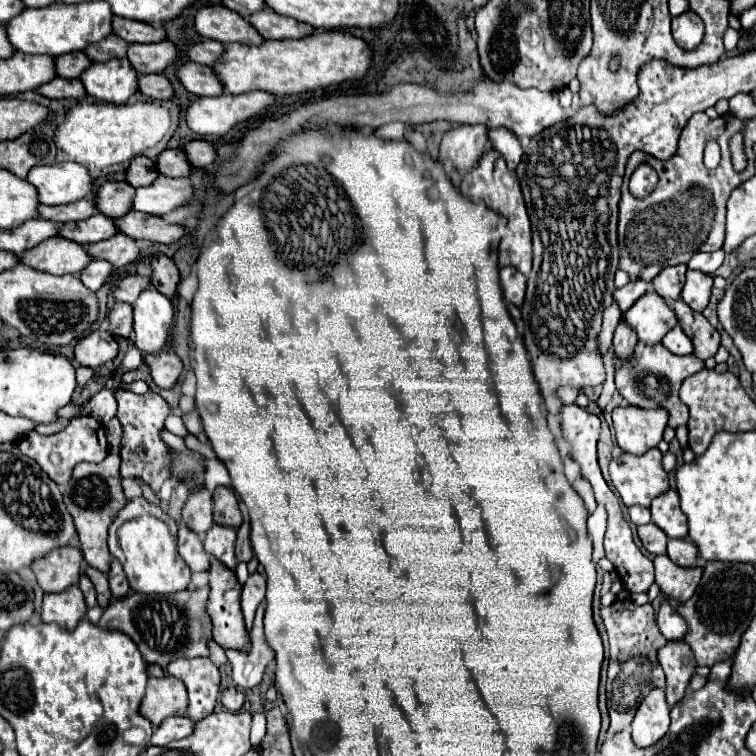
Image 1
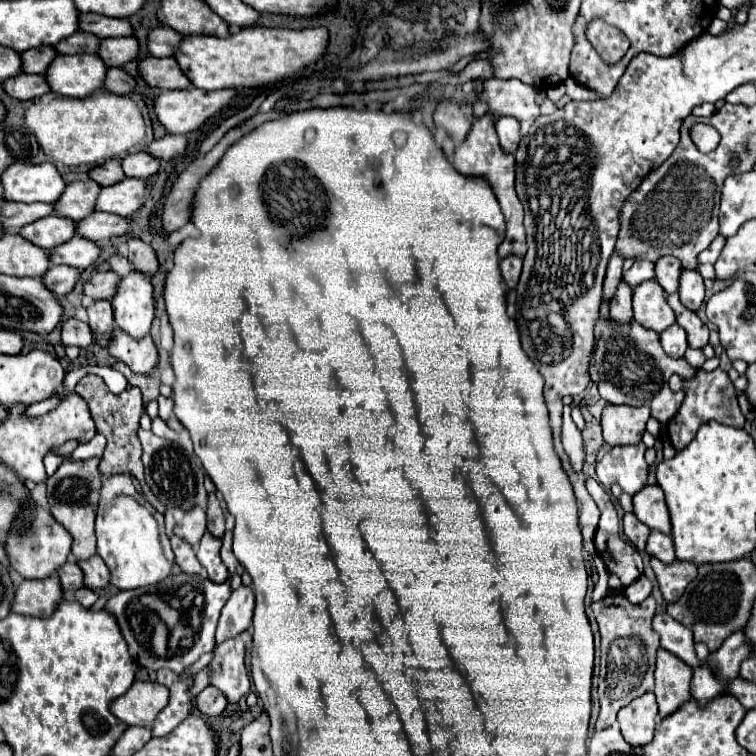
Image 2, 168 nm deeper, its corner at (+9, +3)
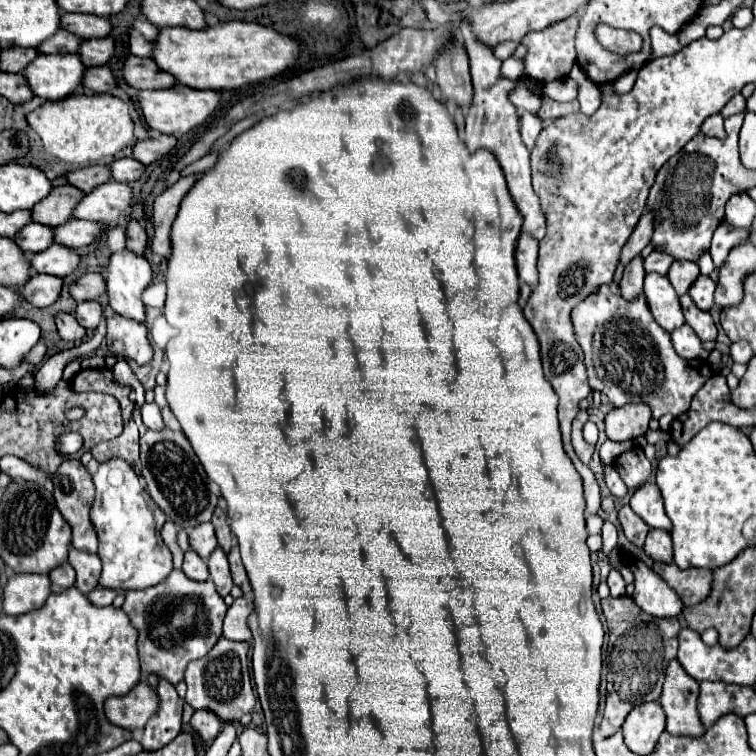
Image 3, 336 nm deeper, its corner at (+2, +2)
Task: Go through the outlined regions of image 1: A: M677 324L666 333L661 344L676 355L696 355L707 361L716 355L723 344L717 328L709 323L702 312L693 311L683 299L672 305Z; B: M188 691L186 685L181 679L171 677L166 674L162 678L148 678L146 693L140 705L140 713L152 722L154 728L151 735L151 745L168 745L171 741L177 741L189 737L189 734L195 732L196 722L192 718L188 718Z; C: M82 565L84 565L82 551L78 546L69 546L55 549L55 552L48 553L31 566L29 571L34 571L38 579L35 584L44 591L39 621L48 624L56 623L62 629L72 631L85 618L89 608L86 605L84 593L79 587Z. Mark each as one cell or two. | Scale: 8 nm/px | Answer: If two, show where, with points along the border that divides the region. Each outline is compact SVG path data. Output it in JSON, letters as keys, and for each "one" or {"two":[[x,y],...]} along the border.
{"A":{"two":[[676,324],[691,341],[693,353]]},"B":{"two":[[186,716],[168,716],[154,728]]},"C":{"two":[[78,584],[72,584],[59,592],[44,594]]}}

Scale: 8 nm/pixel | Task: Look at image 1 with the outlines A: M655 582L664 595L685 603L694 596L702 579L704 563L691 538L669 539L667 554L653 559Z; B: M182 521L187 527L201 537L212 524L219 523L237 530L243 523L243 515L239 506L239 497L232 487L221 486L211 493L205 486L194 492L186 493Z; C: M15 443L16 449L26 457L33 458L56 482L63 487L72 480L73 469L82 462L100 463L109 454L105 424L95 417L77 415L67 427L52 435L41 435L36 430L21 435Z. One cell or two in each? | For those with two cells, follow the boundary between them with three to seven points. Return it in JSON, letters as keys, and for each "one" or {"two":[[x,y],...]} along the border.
{"A":{"two":[[667,554],[673,562],[681,566],[691,567],[702,563]]},"B":{"two":[[213,493],[212,517],[215,522]]},"C":"one"}

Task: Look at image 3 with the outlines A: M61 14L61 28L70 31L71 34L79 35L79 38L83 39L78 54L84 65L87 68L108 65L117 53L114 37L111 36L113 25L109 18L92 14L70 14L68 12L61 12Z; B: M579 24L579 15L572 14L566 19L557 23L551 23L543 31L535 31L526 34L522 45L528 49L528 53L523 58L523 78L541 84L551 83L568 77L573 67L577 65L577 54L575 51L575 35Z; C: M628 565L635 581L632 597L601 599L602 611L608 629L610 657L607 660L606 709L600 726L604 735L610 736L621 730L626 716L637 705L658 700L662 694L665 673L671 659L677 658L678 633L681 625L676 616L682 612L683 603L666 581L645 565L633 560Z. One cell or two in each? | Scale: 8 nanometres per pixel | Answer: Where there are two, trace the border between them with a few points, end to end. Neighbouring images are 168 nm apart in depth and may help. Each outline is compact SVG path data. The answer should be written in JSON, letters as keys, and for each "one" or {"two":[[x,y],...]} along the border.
{"A":{"two":[[110,36],[86,38],[83,40]]},"B":"one","C":{"two":[[632,597],[646,613],[662,617],[675,617]]}}

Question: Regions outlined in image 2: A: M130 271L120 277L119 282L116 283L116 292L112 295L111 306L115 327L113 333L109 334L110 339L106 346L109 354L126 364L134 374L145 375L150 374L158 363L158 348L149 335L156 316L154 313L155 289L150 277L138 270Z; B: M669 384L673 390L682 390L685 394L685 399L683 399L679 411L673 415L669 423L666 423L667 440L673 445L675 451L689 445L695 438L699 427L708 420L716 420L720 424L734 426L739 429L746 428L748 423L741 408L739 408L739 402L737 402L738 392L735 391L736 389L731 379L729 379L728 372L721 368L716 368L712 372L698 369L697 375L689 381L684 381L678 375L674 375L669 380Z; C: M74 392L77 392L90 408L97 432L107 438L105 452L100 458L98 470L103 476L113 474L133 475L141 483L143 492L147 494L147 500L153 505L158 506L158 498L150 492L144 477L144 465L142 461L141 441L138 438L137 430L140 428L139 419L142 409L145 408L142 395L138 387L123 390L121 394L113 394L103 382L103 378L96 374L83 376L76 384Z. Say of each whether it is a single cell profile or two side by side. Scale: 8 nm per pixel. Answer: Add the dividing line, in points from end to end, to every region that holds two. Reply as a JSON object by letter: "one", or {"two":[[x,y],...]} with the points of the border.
{"A":{"two":[[115,326],[133,337],[148,335]]},"B":"one","C":"one"}

